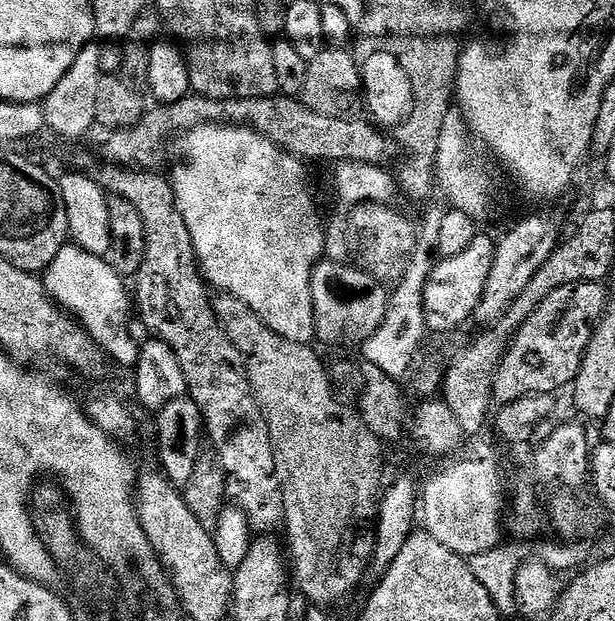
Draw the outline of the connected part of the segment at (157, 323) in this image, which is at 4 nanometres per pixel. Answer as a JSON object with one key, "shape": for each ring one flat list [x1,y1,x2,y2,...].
{"shape":[[110,162,102,166,97,174,100,187,107,194,125,198,125,202,137,206,137,214,141,214,145,226,147,257,133,280,137,316,143,319,154,339,168,344,180,363,187,383,186,395,200,408,206,435,211,435,214,453,226,474,227,500,243,511,256,533,272,533,269,531,283,520,283,493,275,475,267,423,251,392,238,350,215,320,209,300,203,297,209,288,195,259,189,226,185,226,185,218,181,218,175,205,170,179,155,170,121,168]]}

